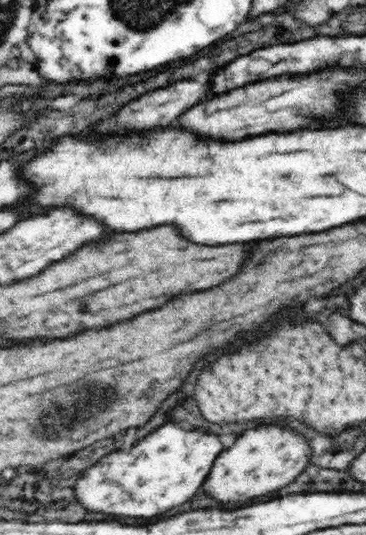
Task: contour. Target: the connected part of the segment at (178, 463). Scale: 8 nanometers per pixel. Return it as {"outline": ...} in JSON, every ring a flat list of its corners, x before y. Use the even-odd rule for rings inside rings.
{"outline":[[162,422,156,431,149,433,132,446,130,452,114,450,96,462,92,468,84,472,84,476,76,482,76,498,90,512,104,512,126,518,152,518,156,514,168,512,194,496,194,492,206,480,214,458,222,452,222,442,214,434,206,434,202,430,184,430,180,424]]}

